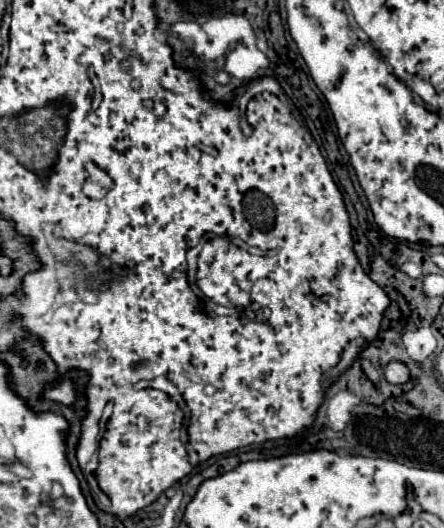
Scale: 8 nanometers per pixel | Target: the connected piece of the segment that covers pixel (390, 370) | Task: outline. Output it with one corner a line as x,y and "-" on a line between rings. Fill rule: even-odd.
392,361
384,369
384,377
393,385
401,385
401,383
407,383
411,375
409,375
409,369
405,363

